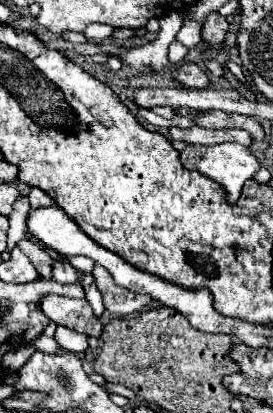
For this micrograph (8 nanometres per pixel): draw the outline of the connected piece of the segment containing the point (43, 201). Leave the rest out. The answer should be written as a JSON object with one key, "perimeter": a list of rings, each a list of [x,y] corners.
{"perimeter":[[[31,187],[31,191],[29,191],[27,197],[29,197],[31,207],[51,207],[51,205],[55,205],[55,201],[45,191],[41,191],[37,187]]]}

